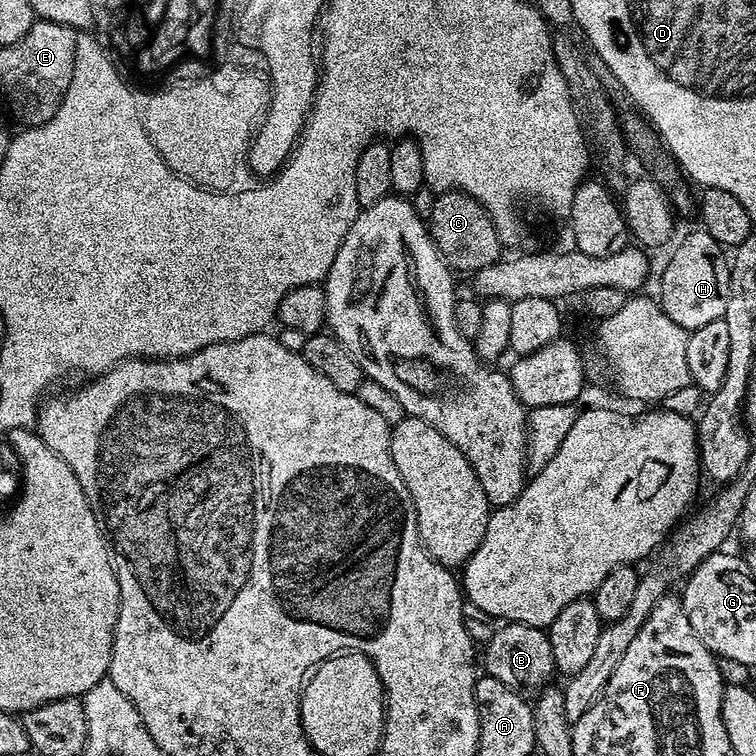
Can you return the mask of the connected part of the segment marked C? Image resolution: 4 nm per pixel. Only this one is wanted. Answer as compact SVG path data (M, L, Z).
M457 191L439 193L427 226L440 256L448 263L449 268L457 273L474 274L480 268L490 266L501 259L502 241L496 232L496 224L488 216L483 204L470 198L470 194Z

